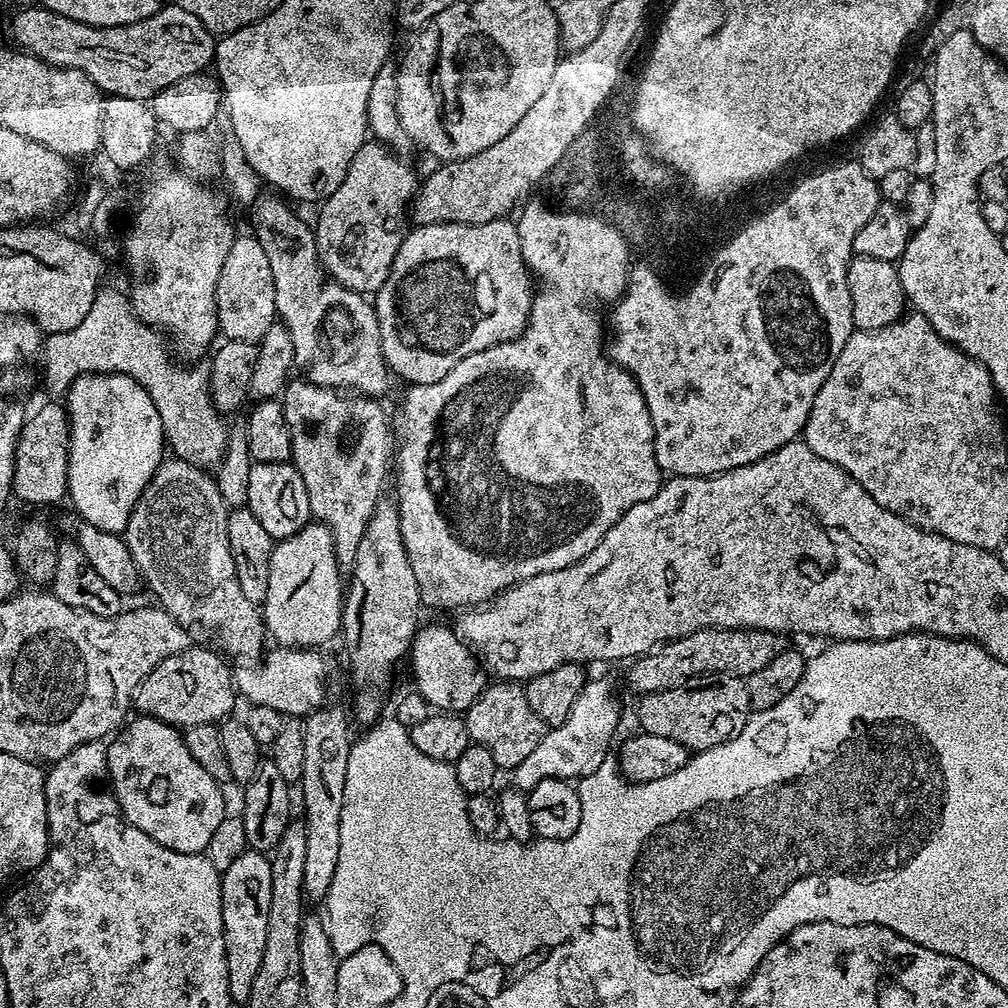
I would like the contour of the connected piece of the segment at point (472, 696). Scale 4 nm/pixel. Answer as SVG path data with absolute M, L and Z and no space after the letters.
M444 626L419 629L412 639L408 660L412 662L417 692L438 710L467 711L488 684L487 673L471 645L453 629Z

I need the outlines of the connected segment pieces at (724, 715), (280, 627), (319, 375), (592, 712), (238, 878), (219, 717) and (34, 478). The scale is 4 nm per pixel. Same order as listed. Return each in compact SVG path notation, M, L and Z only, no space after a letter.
M698 676L694 686L651 692L649 696L639 697L638 703L639 727L643 731L658 734L658 738L670 738L670 742L678 742L692 754L738 738L738 734L742 734L742 726L746 726L754 711L748 685L739 676Z
M310 522L298 534L294 534L290 538L279 541L272 550L272 557L270 558L270 590L266 590L266 598L262 605L262 615L264 617L264 627L267 635L271 637L271 639L273 636L273 638L276 639L275 643L281 648L310 648L313 650L323 649L323 644L330 643L335 636L337 639L344 619L344 602L342 599L342 593L346 588L345 581L343 579L340 581L340 575L342 575L342 569L336 560L336 551L332 548L332 535L330 534L330 530L324 524Z
M261 195L254 205L254 235L262 250L266 250L270 274L274 274L276 315L292 335L299 375L323 388L383 397L390 373L384 363L373 301L367 295L337 284L324 271L316 249L316 234L309 221L307 224L294 209L287 208L279 195L271 195Z
M589 679L582 694L578 694L578 699L574 701L566 722L557 728L548 728L542 742L538 742L531 754L511 769L511 783L521 790L527 790L548 778L572 782L581 776L590 775L609 759L608 743L619 724L620 704L611 686L604 680Z
M246 851L222 873L222 926L226 954L226 982L230 986L233 1005L247 1005L254 990L258 966L266 950L266 926L270 926L270 870L271 859L265 853Z
M190 646L185 652L179 652L158 662L158 666L154 666L154 670L150 670L150 674L140 683L140 689L134 697L135 711L146 716L153 716L156 720L161 720L181 730L195 724L219 725L231 717L234 712L232 707L235 706L236 700L238 701L234 672L231 667L228 669L229 661L219 651L209 648Z
M48 402L27 417L20 439L16 441L16 461L12 490L15 499L28 504L56 504L68 495L69 417L60 402Z

